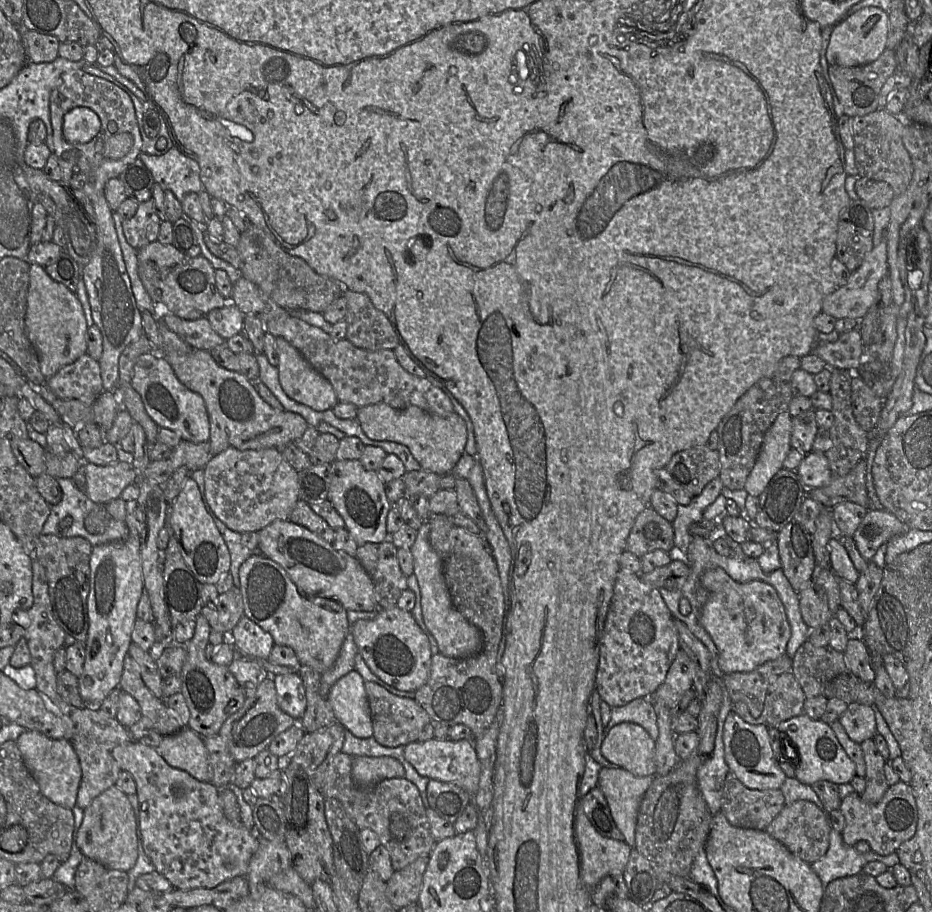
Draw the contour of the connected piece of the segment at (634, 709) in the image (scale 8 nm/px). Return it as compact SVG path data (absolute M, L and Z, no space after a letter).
M651 697L637 698L624 706L611 707L610 720L605 728L605 732L623 722L635 723L642 726L654 741L659 736L657 715L653 708Z

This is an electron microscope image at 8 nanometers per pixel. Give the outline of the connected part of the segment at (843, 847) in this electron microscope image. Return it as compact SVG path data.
M832 829L826 854L810 866L825 887L835 879L862 873L863 867L874 861L885 864L888 870L900 864L896 852L888 856L876 854L871 850L860 853L854 847L845 844L841 834Z

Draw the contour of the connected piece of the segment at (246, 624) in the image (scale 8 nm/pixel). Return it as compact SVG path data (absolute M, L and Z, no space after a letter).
M244 615L230 632L230 641L241 656L269 659L275 645L272 635Z

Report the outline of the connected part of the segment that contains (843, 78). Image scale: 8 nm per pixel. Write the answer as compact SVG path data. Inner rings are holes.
M885 49L873 62L860 66L829 65L828 78L844 114L849 117L864 116L878 109L878 97L886 80L897 71L895 51Z

